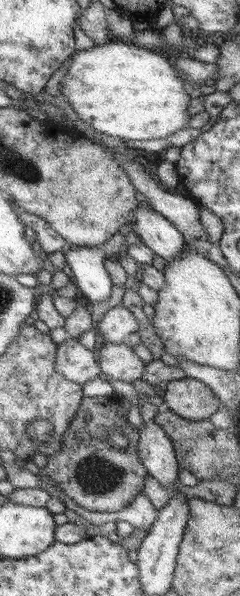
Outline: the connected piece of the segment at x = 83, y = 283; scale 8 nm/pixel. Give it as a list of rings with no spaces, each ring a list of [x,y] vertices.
[[[116,233],[106,244],[98,248],[70,245],[64,250],[66,262],[72,270],[79,293],[84,294],[90,304],[101,303],[112,294],[112,279],[105,267],[106,260],[126,253],[124,235]]]

